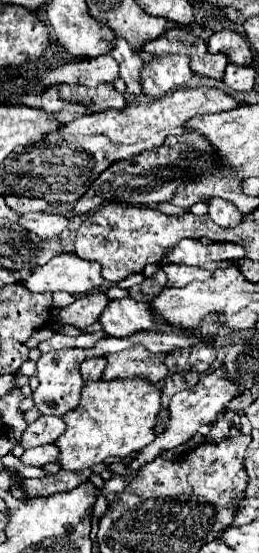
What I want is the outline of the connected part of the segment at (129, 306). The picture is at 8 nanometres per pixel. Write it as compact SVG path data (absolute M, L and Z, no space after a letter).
M131 297L125 299L113 299L111 307L99 315L99 323L103 331L111 337L125 337L133 335L137 331L157 327L157 329L169 329L171 325L167 323L157 323L155 317L151 315L147 303L137 303Z

